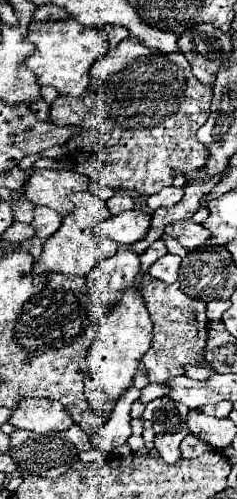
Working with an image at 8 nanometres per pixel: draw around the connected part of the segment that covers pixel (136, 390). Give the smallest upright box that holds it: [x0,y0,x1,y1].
[93,362,151,452]

